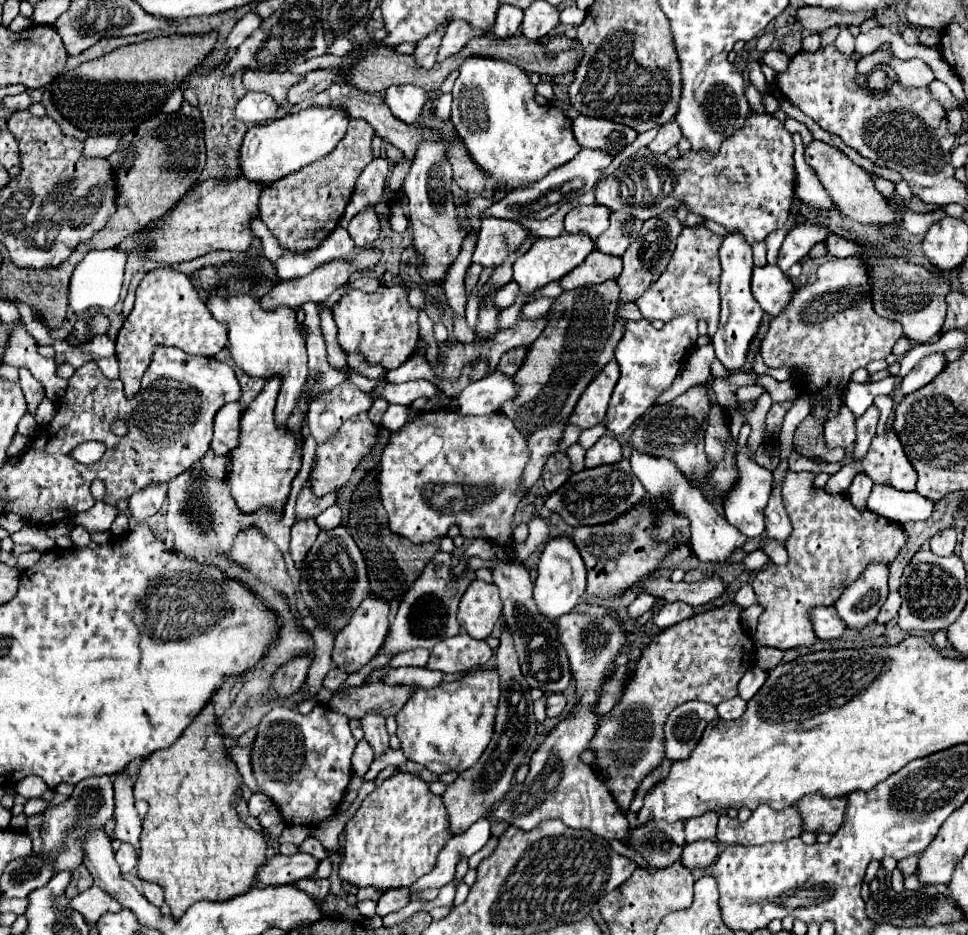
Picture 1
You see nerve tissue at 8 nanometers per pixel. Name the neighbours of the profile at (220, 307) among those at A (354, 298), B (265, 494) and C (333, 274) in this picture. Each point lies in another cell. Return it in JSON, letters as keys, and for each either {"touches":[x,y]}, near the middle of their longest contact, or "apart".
{"A":"apart","B":{"touches":[275,403]},"C":{"touches":[274,309]}}

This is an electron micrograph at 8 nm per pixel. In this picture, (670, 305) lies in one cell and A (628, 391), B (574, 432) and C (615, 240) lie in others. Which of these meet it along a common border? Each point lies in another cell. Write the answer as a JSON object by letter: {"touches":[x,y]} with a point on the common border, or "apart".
{"A":{"touches":[682,316]},"B":"apart","C":"apart"}

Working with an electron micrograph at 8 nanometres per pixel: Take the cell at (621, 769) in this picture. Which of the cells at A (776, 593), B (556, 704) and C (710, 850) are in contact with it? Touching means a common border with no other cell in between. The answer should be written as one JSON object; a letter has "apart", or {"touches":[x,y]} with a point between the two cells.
{"A":{"touches":[753,641]},"B":"apart","C":"apart"}

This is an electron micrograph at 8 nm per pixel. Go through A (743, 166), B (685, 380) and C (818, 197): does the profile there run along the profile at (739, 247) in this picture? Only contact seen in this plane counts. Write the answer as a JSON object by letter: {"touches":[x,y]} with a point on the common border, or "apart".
{"A":{"touches":[742,235]},"B":{"touches":[713,350]},"C":"apart"}

